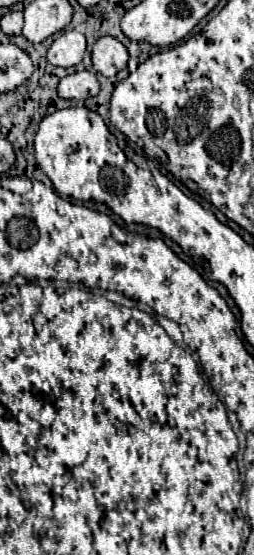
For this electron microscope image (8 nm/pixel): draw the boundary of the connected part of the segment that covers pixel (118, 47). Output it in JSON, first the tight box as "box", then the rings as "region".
{"box":[92,37,128,77],"region":[[[100,37],[92,47],[92,63],[104,77],[114,77],[128,63],[128,49],[116,37]]]}

